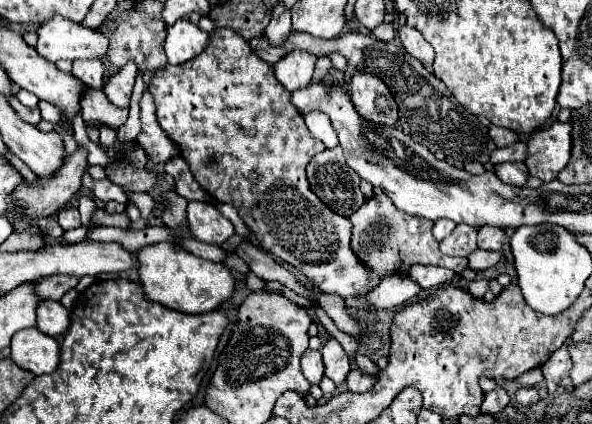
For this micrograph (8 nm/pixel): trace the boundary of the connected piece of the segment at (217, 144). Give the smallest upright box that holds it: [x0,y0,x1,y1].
[148,28,380,298]

